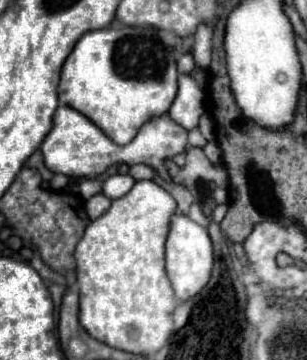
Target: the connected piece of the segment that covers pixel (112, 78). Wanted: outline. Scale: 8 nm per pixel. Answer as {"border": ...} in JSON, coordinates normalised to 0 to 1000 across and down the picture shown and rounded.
{"border":[[[365,69],[326,86],[293,86],[261,103],[241,125],[235,147],[202,181],[195,236],[189,236],[189,281],[195,292],[221,292],[267,319],[280,319],[313,353],[326,353],[378,403],[423,397],[450,358],[502,325],[534,319],[580,253],[573,236],[573,147],[534,125],[489,75],[417,75],[417,69]]]}

